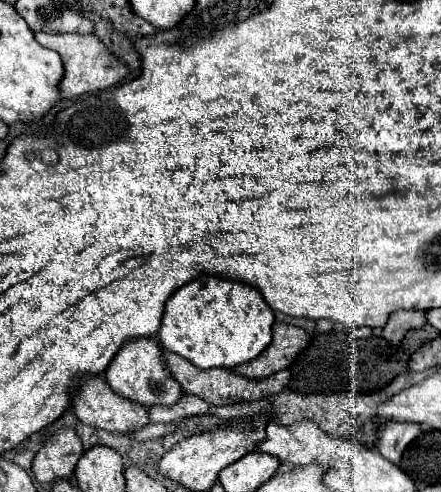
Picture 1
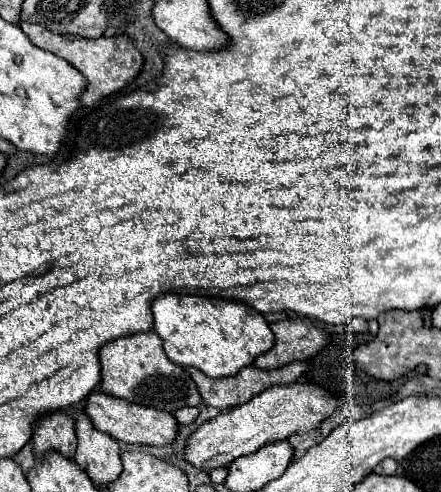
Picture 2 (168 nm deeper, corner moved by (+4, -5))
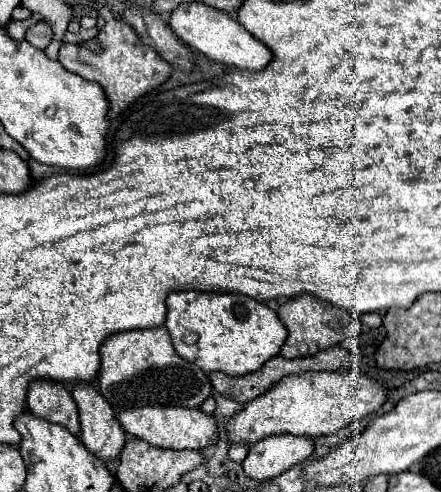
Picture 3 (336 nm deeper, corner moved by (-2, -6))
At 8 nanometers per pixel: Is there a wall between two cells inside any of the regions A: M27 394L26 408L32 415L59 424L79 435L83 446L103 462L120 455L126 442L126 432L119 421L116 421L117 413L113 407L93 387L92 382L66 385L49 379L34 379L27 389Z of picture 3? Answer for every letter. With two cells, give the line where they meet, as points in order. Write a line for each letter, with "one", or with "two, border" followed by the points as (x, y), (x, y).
A: two, border (69, 385), (69, 392), (77, 407), (79, 434)

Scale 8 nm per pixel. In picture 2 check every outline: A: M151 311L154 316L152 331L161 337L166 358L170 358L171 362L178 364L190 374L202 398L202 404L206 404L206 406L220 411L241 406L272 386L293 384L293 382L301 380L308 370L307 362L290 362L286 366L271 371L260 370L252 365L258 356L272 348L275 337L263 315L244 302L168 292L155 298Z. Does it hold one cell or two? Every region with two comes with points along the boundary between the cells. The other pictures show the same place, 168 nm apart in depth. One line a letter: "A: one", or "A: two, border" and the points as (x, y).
A: two, border (251, 365), (241, 367), (233, 375), (220, 377), (206, 375), (196, 367), (183, 367)

